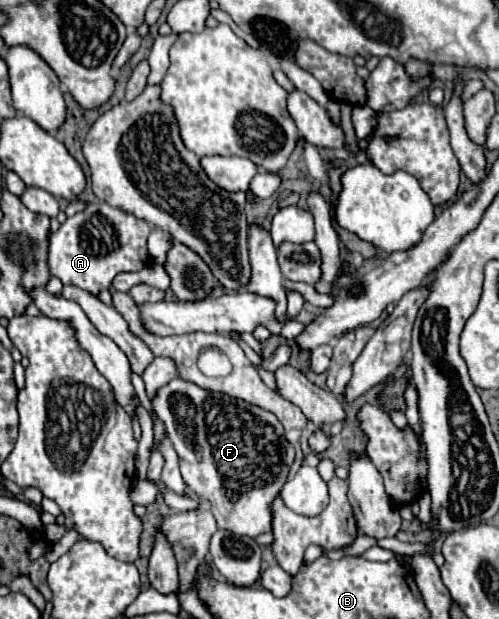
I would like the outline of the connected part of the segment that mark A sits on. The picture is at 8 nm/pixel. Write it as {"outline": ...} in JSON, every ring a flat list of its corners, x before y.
{"outline":[[95,201,95,203,89,203,81,213,67,217,67,221,55,233,49,233,47,265,51,267,51,275,59,277,65,285,77,285,97,295,99,291,111,287,111,281,115,275,125,271,141,271,147,265,149,261,147,237,151,231,153,227,149,223,143,223,141,219,135,219,135,215,127,215,127,211,119,211,117,207,111,207,103,201]]}

